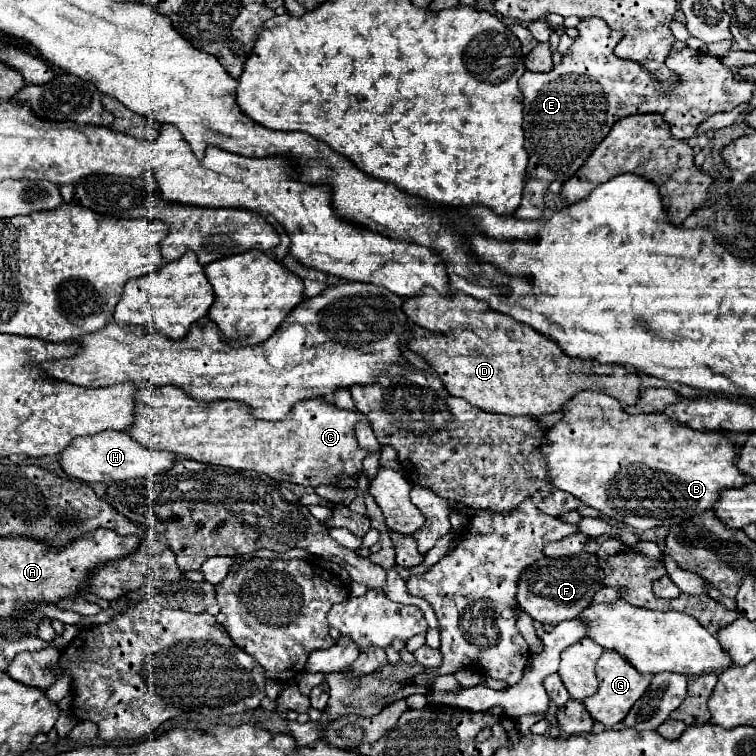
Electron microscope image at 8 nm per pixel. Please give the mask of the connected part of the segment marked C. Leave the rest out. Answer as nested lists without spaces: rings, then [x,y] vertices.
[[[163,386],[143,388],[137,394],[135,424],[127,432],[147,448],[169,450],[177,456],[235,470],[255,470],[275,482],[335,486],[339,476],[357,476],[363,470],[361,462],[369,450],[361,448],[355,438],[355,426],[361,420],[365,420],[365,414],[359,410],[343,410],[315,398],[311,402],[299,402],[291,410],[291,418],[267,422],[255,418],[245,402],[201,402],[179,386]]]

